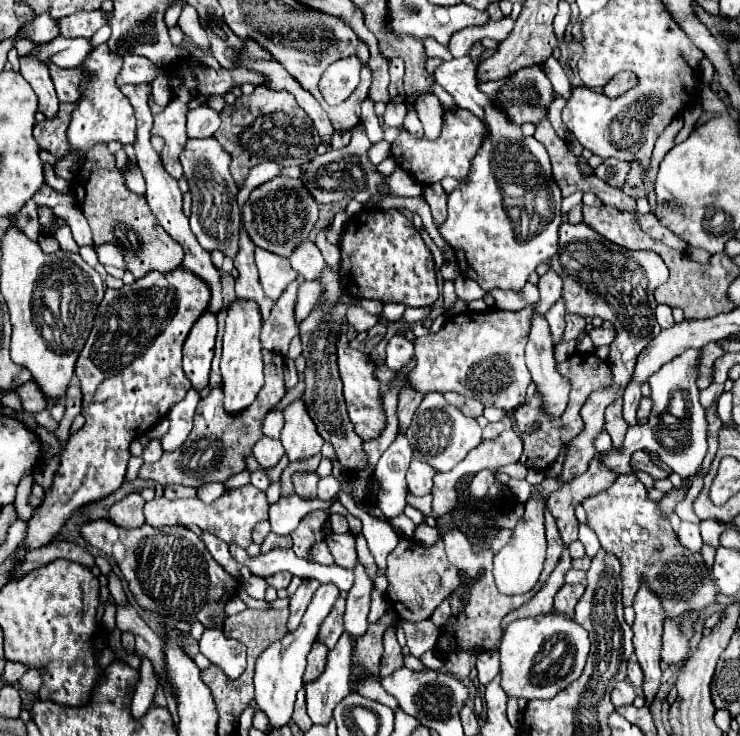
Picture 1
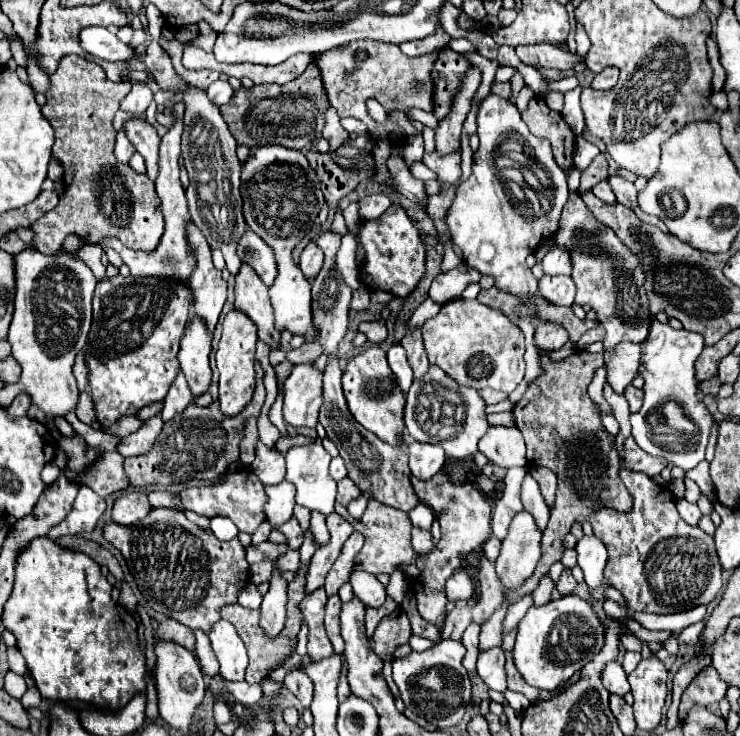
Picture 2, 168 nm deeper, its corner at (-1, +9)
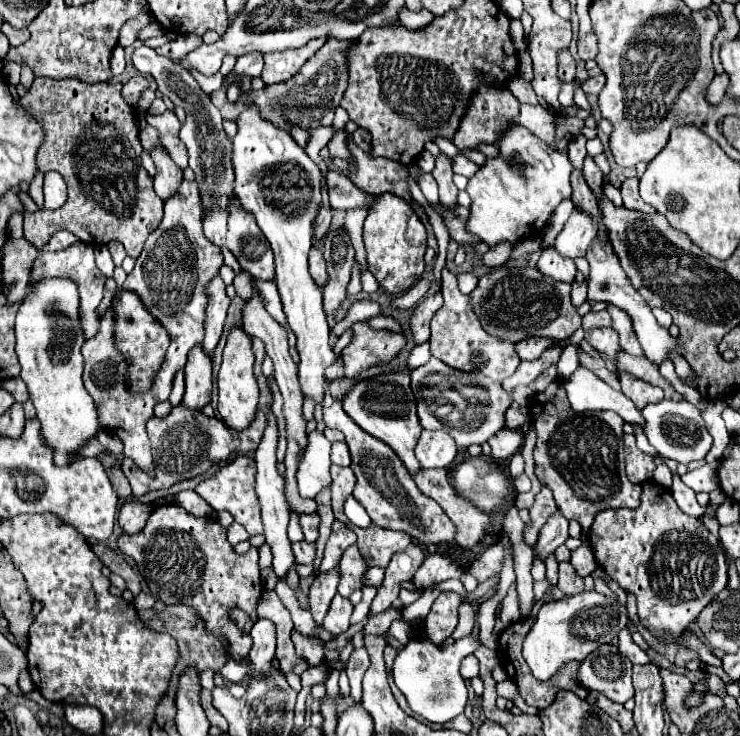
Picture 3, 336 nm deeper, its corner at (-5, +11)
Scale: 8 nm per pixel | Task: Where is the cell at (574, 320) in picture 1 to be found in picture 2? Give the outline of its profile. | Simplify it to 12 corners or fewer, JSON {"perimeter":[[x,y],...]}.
{"perimeter":[[556,322],[536,328],[534,344],[560,350],[568,342],[566,328]]}

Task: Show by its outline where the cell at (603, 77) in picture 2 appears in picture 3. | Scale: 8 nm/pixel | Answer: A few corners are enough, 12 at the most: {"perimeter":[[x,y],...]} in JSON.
{"perimeter":[[604,74],[582,82],[584,94],[598,96],[606,82]]}

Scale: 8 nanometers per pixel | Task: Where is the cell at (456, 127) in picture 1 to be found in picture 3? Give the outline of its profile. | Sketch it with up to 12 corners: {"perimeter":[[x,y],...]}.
{"perimeter":[[458,154],[452,158],[454,174],[472,178],[478,164]]}

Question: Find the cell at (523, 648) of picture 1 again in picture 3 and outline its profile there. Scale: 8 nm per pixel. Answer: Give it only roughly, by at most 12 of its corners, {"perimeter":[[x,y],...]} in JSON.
{"perimeter":[[592,592],[542,604],[524,640],[538,680],[630,624]]}

